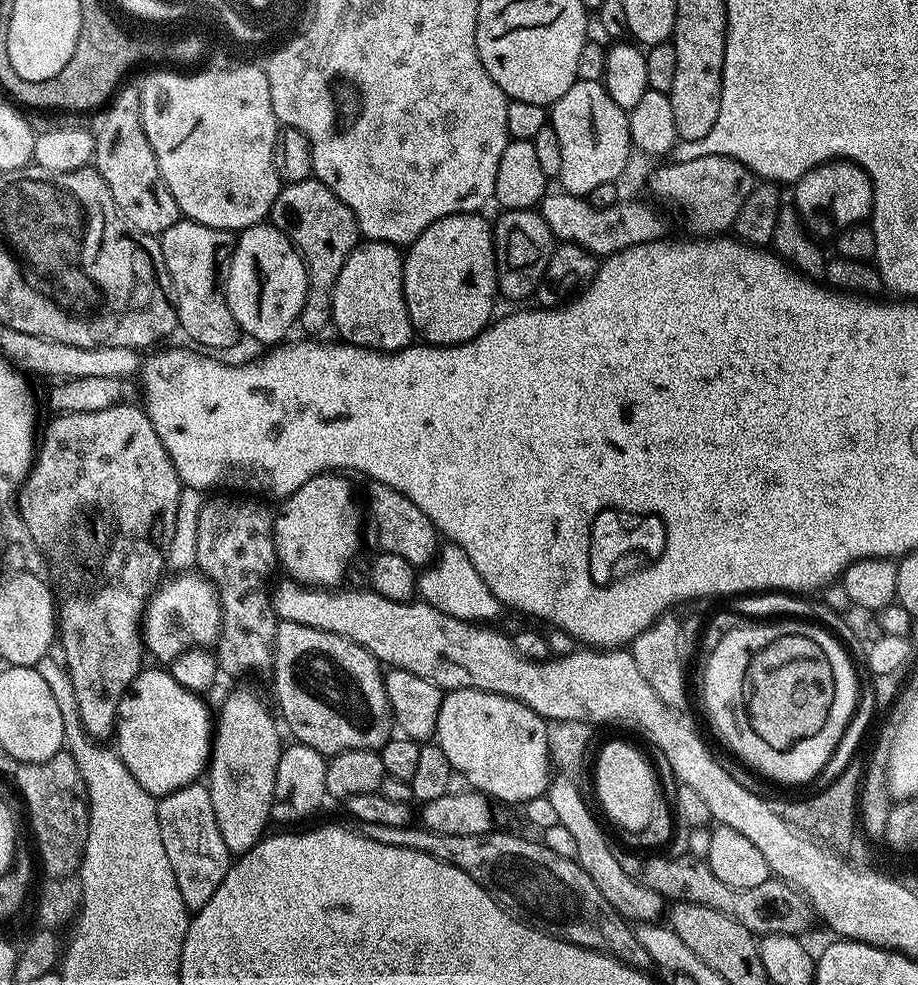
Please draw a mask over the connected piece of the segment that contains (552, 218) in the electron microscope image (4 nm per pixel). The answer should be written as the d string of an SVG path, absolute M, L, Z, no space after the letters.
M557 191L557 196L545 195L538 205L540 217L550 226L553 237L566 244L582 246L597 258L607 258L630 246L646 244L665 235L664 224L644 204L617 203L614 208L593 208L587 199Z

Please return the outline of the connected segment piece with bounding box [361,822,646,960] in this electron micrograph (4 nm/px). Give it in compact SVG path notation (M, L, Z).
M366 822L368 828L364 828L361 832L366 838L370 838L370 842L382 842L382 846L402 846L406 850L418 850L422 854L430 854L434 858L438 858L442 862L446 862L450 866L458 866L458 870L462 870L462 874L470 874L470 878L474 878L474 882L478 882L478 886L482 886L482 890L486 890L502 905L507 908L517 920L532 925L533 928L538 928L542 932L549 932L552 936L557 936L560 940L565 940L571 944L577 944L583 948L589 948L595 952L607 952L615 955L618 952L628 952L628 956L636 956L636 960L644 960L646 950L642 948L642 942L638 942L636 937L636 929L623 916L617 908L612 908L610 902L606 902L606 898L602 898L602 890L598 890L598 886L594 886L594 881L590 879L590 874L586 874L586 870L582 870L582 866L577 864L575 860L570 858L562 858L559 854L554 854L554 850L547 848L539 839L527 840L524 836L514 836L510 832L499 832L493 830L486 834L438 834L431 832L429 828L423 826L381 826L375 822Z

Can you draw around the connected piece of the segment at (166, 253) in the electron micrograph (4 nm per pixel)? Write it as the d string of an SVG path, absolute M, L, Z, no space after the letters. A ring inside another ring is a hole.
M181 218L158 239L166 270L170 274L172 294L176 297L176 322L179 331L184 331L193 340L193 345L204 350L234 347L242 340L242 333L228 305L224 282L228 261L236 249L236 236L226 228L215 228Z

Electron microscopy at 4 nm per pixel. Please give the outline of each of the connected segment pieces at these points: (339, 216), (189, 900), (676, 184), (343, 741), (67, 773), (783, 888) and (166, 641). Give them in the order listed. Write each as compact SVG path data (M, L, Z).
M309 178L281 187L278 198L274 198L270 222L290 238L308 269L308 293L300 311L299 327L304 327L308 334L324 334L320 332L332 324L334 282L338 282L338 274L342 274L342 266L346 266L346 258L356 249L360 236L354 214L321 180Z
M197 782L182 786L169 796L159 797L156 809L158 826L162 830L162 846L166 846L166 858L170 858L174 882L178 882L182 902L186 902L189 913L194 914L199 908L204 908L210 898L214 898L214 890L222 886L222 878L226 878L234 863L234 857L218 830L218 818L214 818L208 785Z
M725 156L676 160L656 168L648 176L648 192L660 204L684 215L684 224L696 238L716 238L733 227L738 210L757 187L757 177L746 165Z
M280 620L276 626L276 639L274 641L274 659L272 662L272 666L270 669L270 675L276 679L276 700L280 703L280 712L279 715L282 717L284 715L284 720L288 723L288 728L293 732L295 739L299 741L299 743L305 744L306 746L310 746L314 750L318 750L321 754L323 754L326 758L331 758L339 754L339 752L345 752L346 750L366 750L367 748L375 748L377 750L384 747L385 744L388 743L390 737L394 732L394 721L392 718L392 705L388 703L388 695L386 694L386 686L384 685L384 672L382 671L382 665L379 660L376 659L375 656L369 654L369 652L363 648L362 646L358 646L353 642L353 640L348 640L345 636L339 636L338 634L330 634L329 632L323 632L322 630L318 630L317 628L311 628L310 626L306 626L305 624L299 624L298 622L290 622L289 620Z
M61 750L42 762L17 763L15 776L16 788L28 807L28 820L36 835L36 848L40 851L39 867L41 864L45 877L53 880L75 877L84 860L88 837L88 791L78 770L78 762L74 762L67 750Z
M616 852L618 863L622 870L634 878L634 882L642 882L650 890L663 896L665 901L682 901L713 907L728 915L735 922L741 923L746 930L755 933L757 937L767 936L769 932L774 934L790 934L800 936L811 926L814 921L814 913L811 904L803 894L791 884L779 878L770 878L762 882L762 886L750 886L749 888L735 888L726 886L721 882L714 870L710 870L707 859L691 854L684 856L660 856L664 854L640 854L635 856L632 852Z
M196 570L191 571L184 572L173 580L165 579L144 605L142 635L147 655L156 659L153 661L171 662L186 650L211 649L219 641L224 627L220 596L207 576Z

